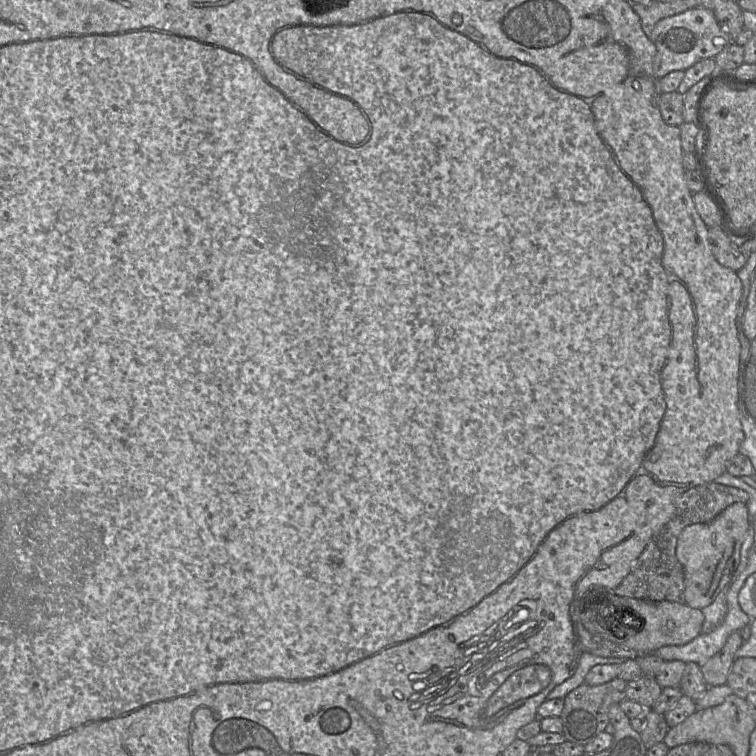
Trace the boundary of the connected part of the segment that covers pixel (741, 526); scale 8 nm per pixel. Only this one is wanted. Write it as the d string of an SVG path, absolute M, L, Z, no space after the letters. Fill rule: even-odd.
M737 502L724 509L712 521L692 524L682 530L677 542L676 556L684 571L686 605L701 610L734 582L735 572L740 563L741 546L748 529L747 505Z

